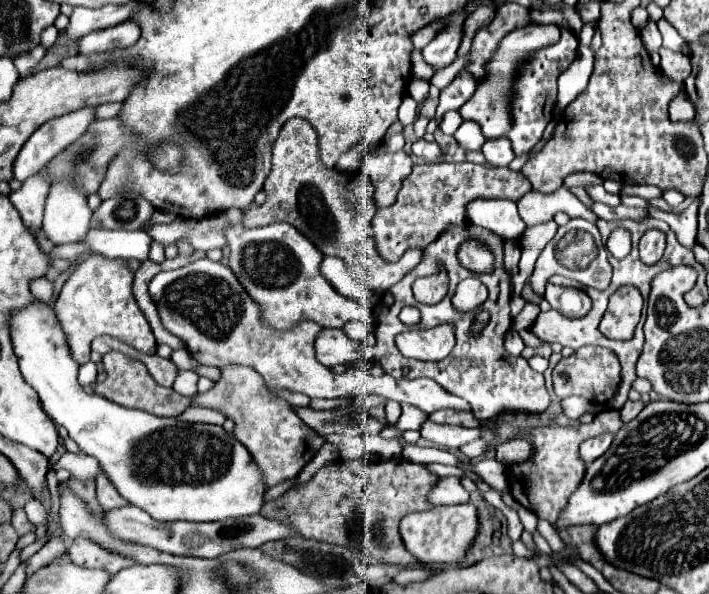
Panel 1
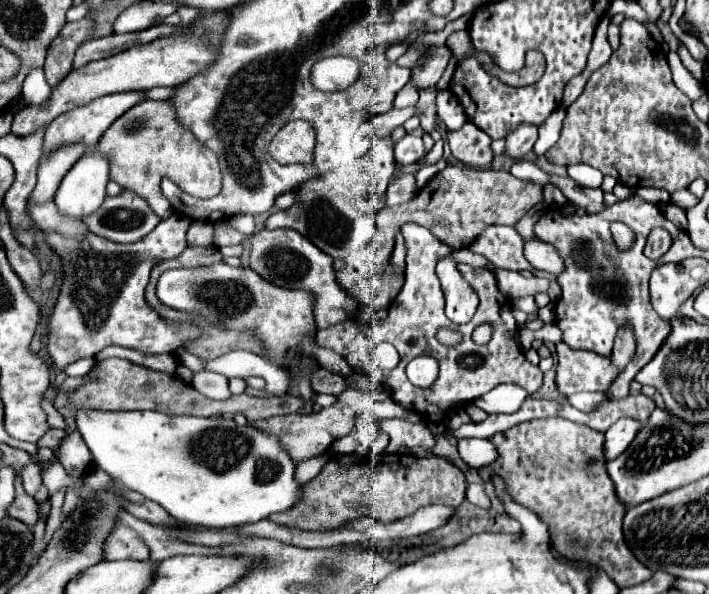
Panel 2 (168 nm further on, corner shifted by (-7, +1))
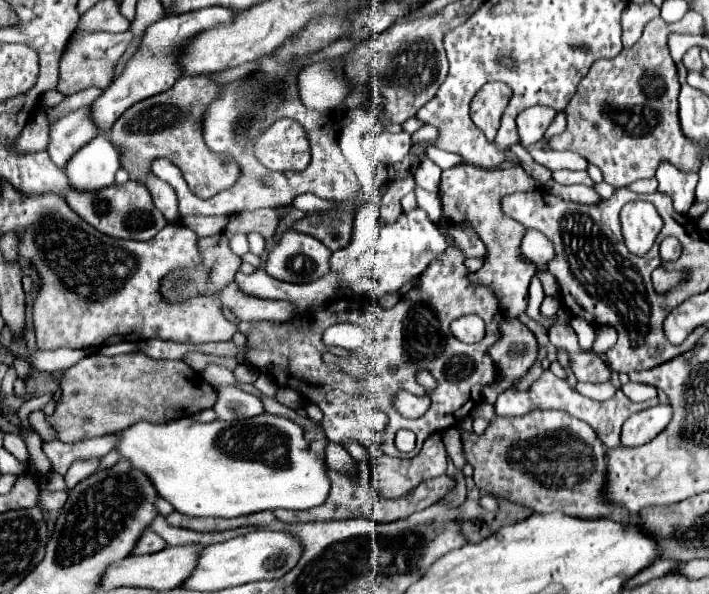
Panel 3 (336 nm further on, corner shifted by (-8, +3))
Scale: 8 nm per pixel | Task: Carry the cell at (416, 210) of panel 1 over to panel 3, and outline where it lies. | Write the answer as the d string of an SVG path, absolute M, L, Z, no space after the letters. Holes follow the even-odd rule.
M462 163L458 167L442 171L440 201L444 207L444 221L452 221L454 225L464 221L472 223L472 227L476 227L476 233L480 233L480 239L488 245L488 261L481 269L471 273L469 280L488 287L496 295L500 309L510 317L518 317L526 311L528 285L536 275L536 265L524 261L520 251L526 227L514 223L514 219L510 217L504 217L504 213L500 213L500 201L504 193L518 193L536 187L540 187L540 183L528 177L520 165L514 165L510 169L482 169L470 163Z

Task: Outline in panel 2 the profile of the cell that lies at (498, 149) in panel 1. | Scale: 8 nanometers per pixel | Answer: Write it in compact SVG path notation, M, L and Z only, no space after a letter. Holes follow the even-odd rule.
M521 125L505 139L505 157L523 159L537 141L537 127L535 125Z

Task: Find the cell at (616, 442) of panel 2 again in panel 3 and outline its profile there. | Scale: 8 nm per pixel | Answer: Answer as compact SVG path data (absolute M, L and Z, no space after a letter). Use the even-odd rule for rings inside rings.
M662 403L646 411L634 413L622 427L622 445L640 447L652 441L658 433L662 433L670 421L672 421L672 407Z

